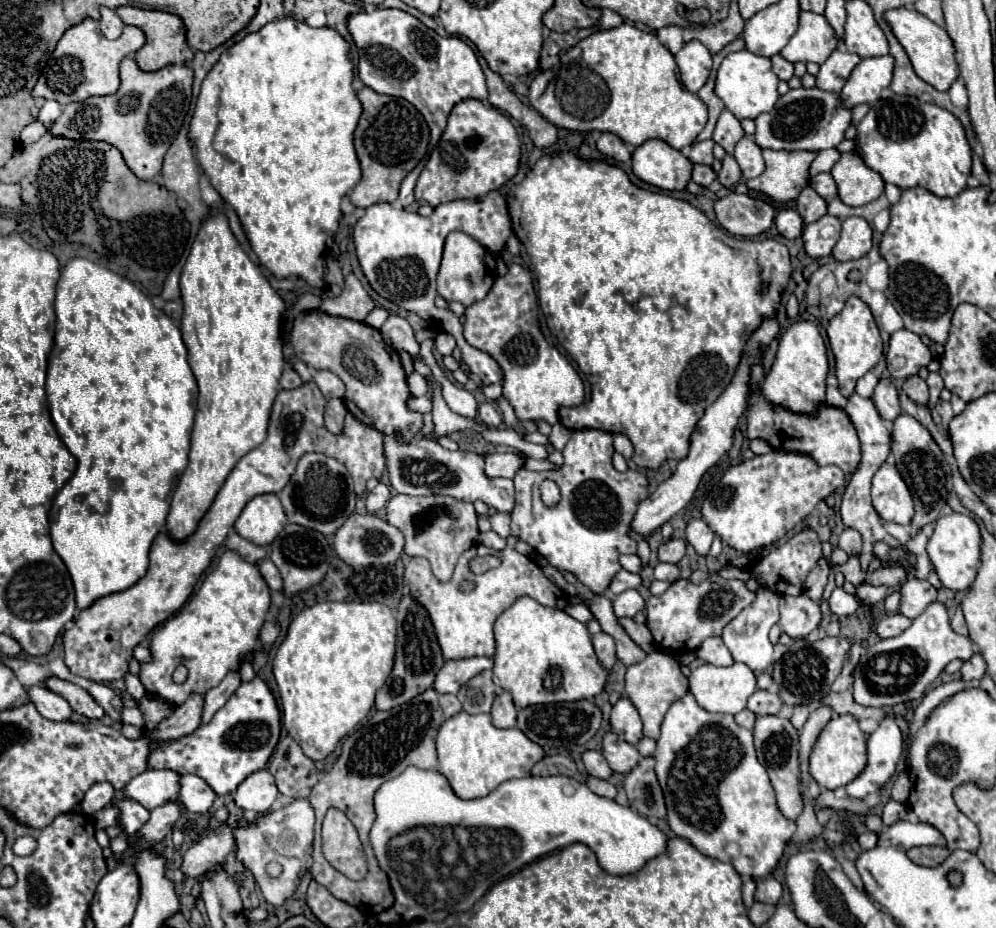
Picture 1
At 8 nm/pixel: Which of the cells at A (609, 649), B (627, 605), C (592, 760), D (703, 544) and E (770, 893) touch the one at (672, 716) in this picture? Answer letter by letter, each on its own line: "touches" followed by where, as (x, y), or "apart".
A: apart
B: apart
C: apart
D: apart
E: touches (763, 877)

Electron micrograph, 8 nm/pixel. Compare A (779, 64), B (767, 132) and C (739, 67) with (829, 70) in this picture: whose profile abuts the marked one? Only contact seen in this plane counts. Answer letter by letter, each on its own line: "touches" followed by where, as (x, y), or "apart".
A: apart
B: touches (826, 90)
C: apart

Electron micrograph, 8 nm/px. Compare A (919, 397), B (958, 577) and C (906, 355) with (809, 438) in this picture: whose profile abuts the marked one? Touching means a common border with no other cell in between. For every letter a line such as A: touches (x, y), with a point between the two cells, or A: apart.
A: apart
B: apart
C: apart

